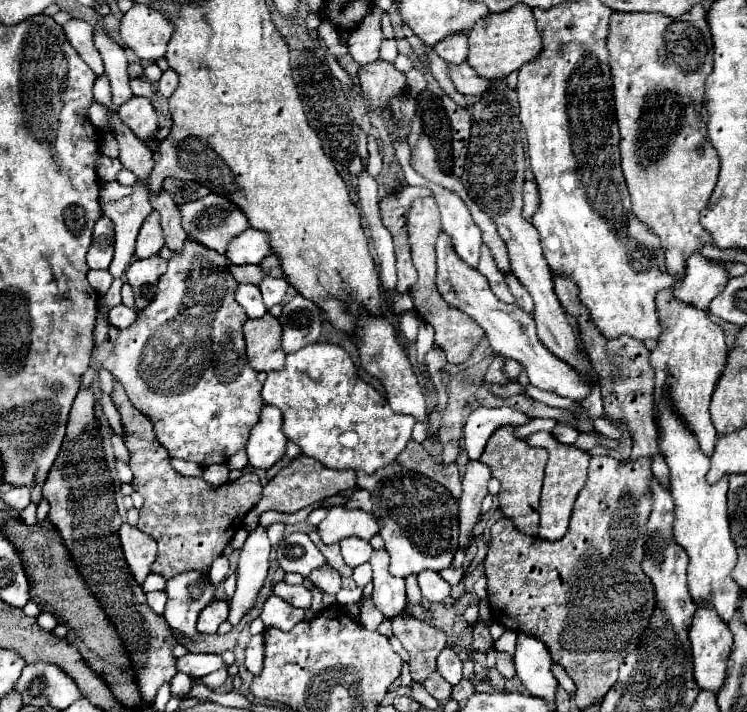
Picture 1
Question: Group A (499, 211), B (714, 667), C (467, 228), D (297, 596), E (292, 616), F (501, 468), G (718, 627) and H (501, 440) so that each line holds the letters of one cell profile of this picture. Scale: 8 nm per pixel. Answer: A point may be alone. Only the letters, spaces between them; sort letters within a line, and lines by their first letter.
A
B G
C
D
E
F H

